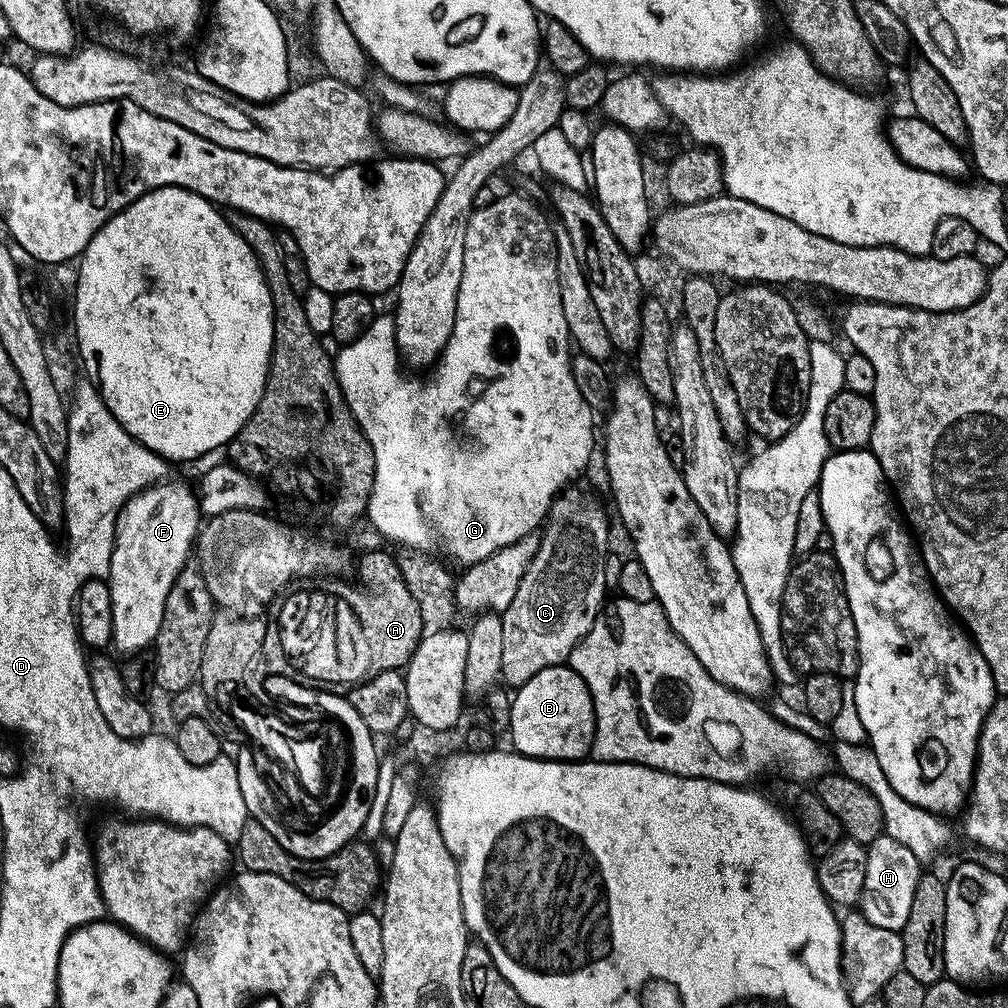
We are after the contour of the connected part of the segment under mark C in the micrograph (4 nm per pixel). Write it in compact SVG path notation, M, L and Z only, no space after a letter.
M569 486L552 501L552 507L549 508L546 517L547 523L543 525L542 535L540 536L540 545L534 554L534 558L530 562L530 566L524 571L524 577L520 579L518 590L514 594L514 602L510 602L510 606L502 614L504 621L502 622L502 670L500 675L505 685L519 686L530 682L530 678L534 678L534 674L538 674L538 670L546 670L555 664L565 663L568 655L574 650L574 646L579 640L585 636L590 630L590 626L596 621L596 616L606 603L606 595L604 596L604 587L610 584L610 572L604 569L604 559L608 556L608 516L604 513L604 508L591 496L588 492L583 492L577 486Z

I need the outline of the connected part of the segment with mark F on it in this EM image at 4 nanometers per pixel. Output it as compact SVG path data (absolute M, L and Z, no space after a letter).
M171 480L153 484L137 496L131 496L116 520L116 545L114 554L110 554L106 580L114 610L112 644L123 654L143 652L155 645L164 617L166 594L170 594L170 586L174 586L178 574L189 563L202 527L197 493Z

